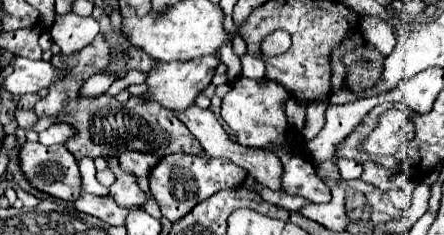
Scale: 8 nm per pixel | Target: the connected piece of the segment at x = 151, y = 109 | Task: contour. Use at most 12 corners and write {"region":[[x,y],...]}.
{"region":[[101,35],[35,105],[39,117],[75,127],[77,159],[135,151],[199,155],[175,113],[131,97],[77,99],[81,83],[111,63]]}

